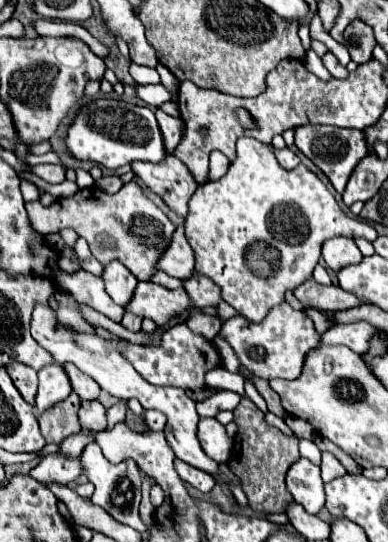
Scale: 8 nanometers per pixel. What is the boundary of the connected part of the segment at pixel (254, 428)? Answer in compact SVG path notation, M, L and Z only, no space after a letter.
M247 397L242 398L233 415L239 433L235 437L233 453L227 465L231 473L241 481L249 507L255 513L285 513L287 503L291 501L291 497L285 495L285 475L289 467L299 459L299 439L295 435L287 437L279 429L267 425L265 415Z

